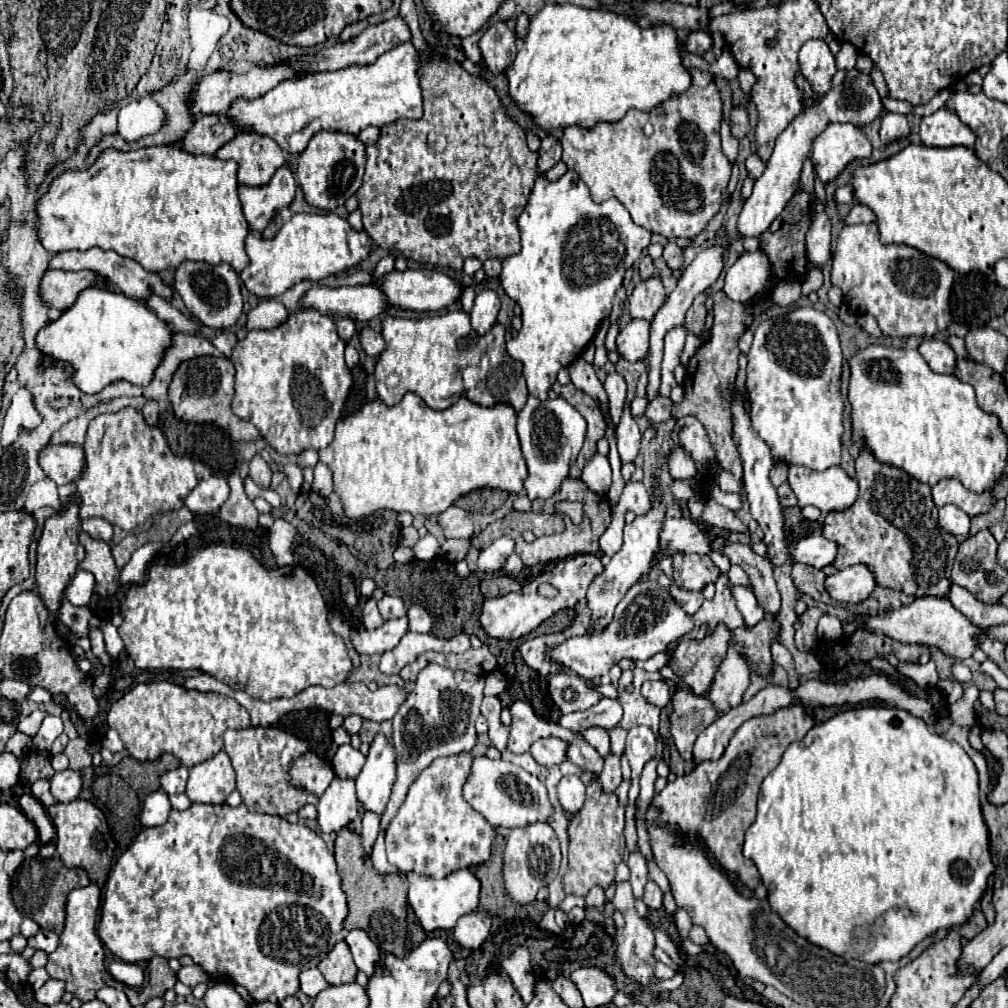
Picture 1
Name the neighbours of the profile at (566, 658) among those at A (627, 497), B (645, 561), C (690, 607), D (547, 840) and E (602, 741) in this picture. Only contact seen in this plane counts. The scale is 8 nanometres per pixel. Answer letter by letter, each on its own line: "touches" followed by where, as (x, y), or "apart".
A: apart
B: touches (621, 599)
C: touches (677, 603)
D: apart
E: apart

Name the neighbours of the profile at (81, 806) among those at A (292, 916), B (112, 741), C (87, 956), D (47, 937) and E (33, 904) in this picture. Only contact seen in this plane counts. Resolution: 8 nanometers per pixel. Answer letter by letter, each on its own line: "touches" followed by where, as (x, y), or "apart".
A: touches (107, 879)
B: apart
C: touches (98, 885)
D: apart
E: touches (64, 862)

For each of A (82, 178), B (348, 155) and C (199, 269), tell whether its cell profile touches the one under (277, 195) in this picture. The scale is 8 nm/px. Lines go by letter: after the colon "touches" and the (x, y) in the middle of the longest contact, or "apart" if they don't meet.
A: touches (242, 209)
B: touches (295, 179)
C: apart

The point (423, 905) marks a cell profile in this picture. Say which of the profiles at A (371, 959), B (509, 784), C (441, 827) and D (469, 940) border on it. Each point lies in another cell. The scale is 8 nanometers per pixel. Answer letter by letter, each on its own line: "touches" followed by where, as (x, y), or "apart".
A: apart
B: apart
C: touches (436, 877)
D: touches (460, 917)

